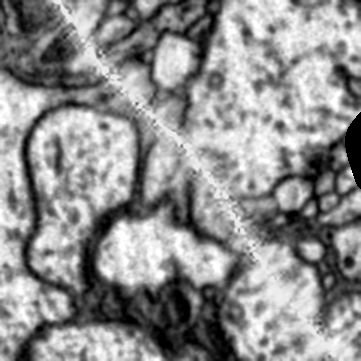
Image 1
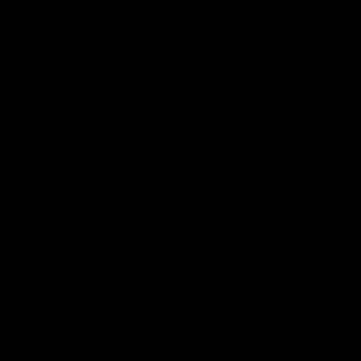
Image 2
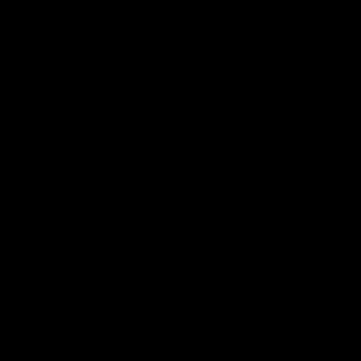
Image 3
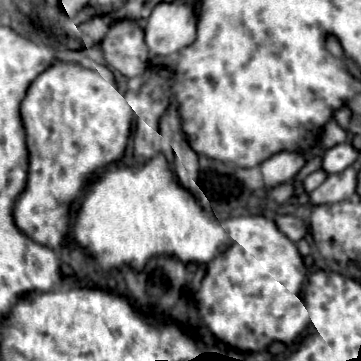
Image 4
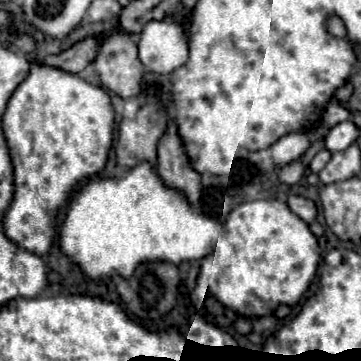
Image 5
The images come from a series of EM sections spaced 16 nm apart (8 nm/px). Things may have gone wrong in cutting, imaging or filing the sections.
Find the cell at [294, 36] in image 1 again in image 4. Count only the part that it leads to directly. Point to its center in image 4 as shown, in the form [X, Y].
[259, 76]

